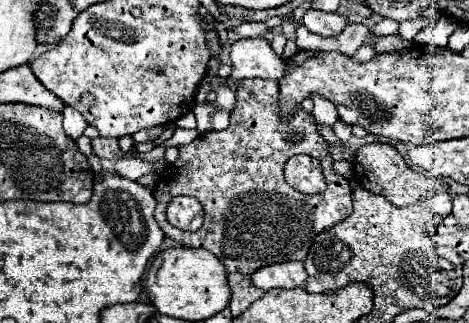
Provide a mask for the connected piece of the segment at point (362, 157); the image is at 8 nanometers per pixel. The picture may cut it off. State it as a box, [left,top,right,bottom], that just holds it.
[353,143,449,207]

